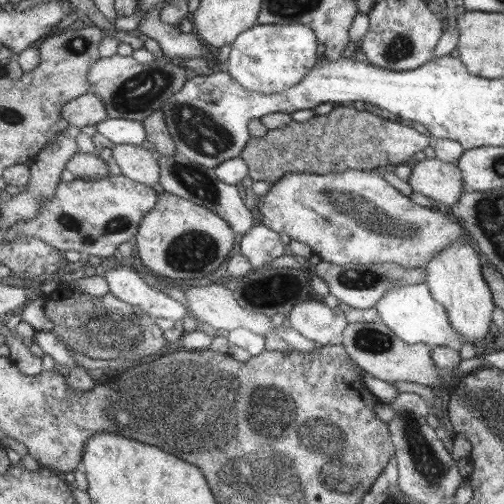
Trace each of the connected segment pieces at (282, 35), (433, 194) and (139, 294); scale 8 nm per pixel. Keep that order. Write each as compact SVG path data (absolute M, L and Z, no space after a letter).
M303 24L257 25L240 33L230 45L227 74L239 86L259 94L277 94L293 88L313 69L319 55L315 53L317 36Z
M435 157L419 161L406 183L412 192L423 194L442 210L454 205L463 193L462 171L456 163L441 162Z
M126 266L107 270L102 276L107 283L108 293L131 306L138 306L155 318L167 318L177 323L188 315L186 308L171 299L161 290L149 288L141 277Z

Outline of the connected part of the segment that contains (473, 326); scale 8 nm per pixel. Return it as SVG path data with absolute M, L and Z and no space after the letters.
M456 240L441 249L425 266L426 277L424 283L430 290L430 294L445 310L449 317L450 326L457 331L462 340L471 343L485 338L489 332L493 303L489 287L485 285L481 272L479 272L479 260L475 252L463 244L465 240Z

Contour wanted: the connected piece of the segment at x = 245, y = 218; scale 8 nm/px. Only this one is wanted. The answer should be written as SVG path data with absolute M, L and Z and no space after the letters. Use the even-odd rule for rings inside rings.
M178 153L167 157L158 156L155 159L158 161L158 169L160 170L158 183L165 193L198 203L199 206L214 211L216 215L219 215L230 225L235 234L242 234L243 236L254 225L254 213L251 213L241 202L242 199L235 189L236 185L221 182L215 176L212 168L205 168L196 162L191 162Z

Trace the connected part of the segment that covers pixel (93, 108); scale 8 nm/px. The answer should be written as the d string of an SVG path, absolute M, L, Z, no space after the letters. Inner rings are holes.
M90 91L82 94L81 97L67 101L62 106L60 114L60 118L75 128L97 124L106 117L105 105L101 98Z

